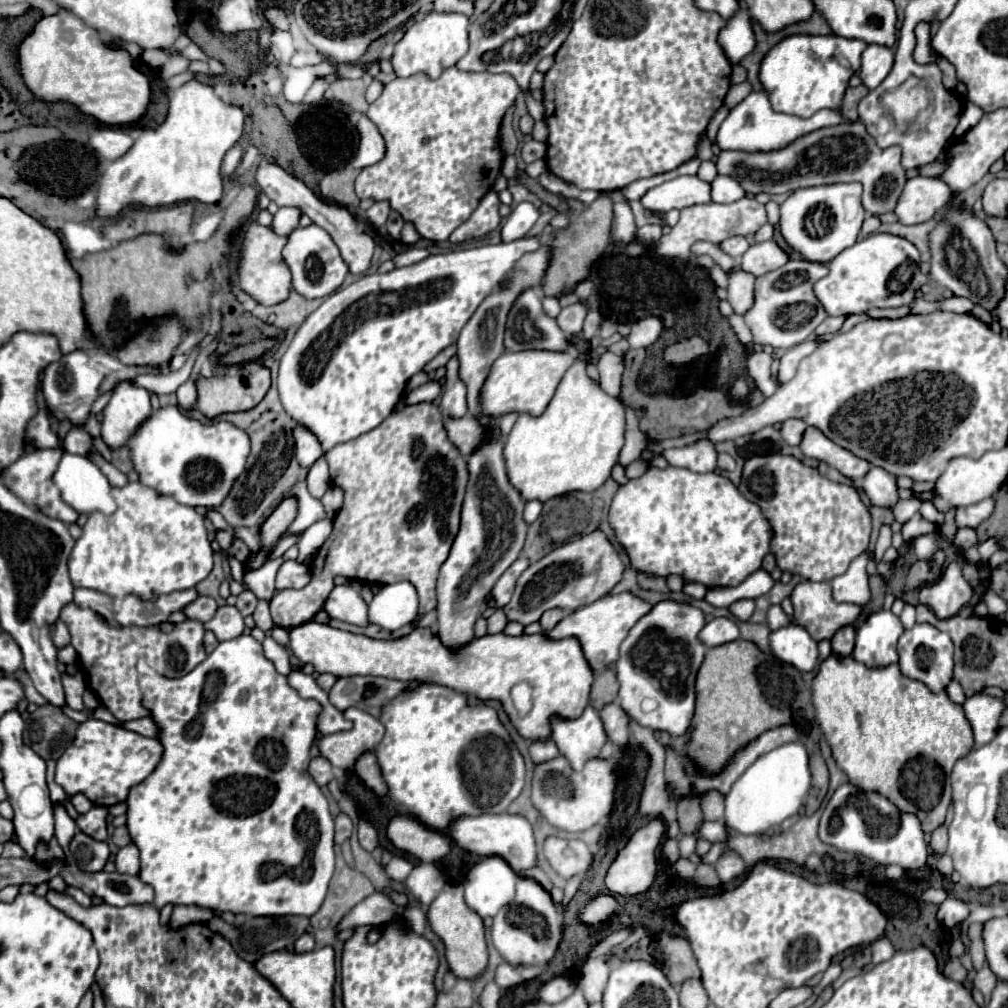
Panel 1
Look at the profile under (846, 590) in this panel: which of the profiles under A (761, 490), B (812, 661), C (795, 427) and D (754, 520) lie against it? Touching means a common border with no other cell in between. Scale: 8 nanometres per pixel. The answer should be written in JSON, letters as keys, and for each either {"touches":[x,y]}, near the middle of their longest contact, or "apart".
{"A":{"touches":[848,565]},"B":"apart","C":"apart","D":"apart"}

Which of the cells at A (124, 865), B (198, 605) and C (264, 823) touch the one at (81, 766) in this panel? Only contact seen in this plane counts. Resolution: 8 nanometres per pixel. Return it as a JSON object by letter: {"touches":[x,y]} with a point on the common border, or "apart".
{"A":"apart","B":"apart","C":{"touches":[151,772]}}

